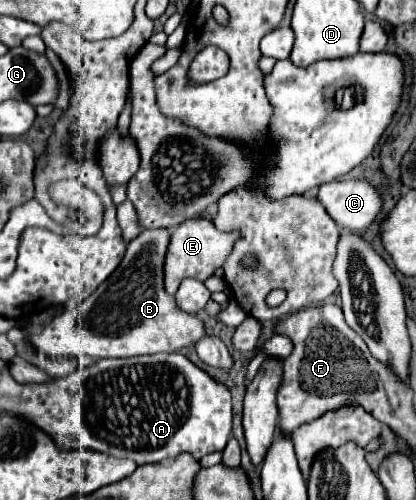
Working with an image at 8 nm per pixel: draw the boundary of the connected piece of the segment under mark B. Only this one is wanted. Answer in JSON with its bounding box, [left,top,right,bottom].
[28,230,204,358]

